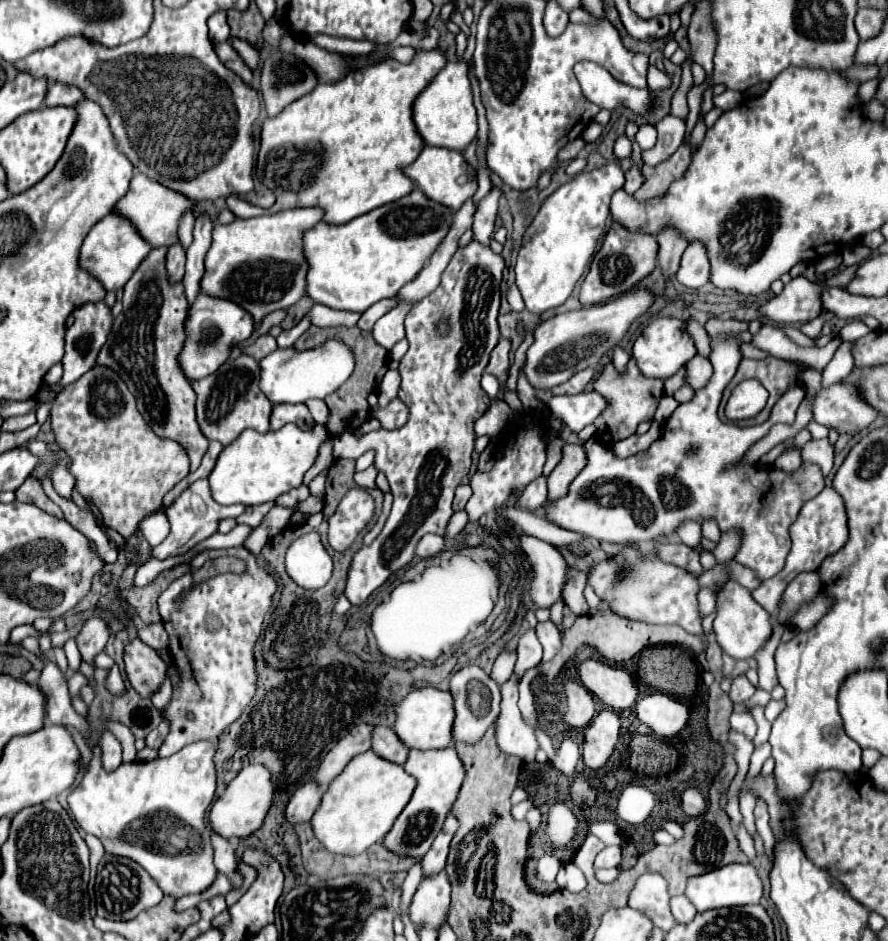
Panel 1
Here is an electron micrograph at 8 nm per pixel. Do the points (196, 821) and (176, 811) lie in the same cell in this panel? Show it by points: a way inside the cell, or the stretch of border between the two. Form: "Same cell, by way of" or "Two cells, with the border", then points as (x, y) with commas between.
Same cell, by way of (186, 815)

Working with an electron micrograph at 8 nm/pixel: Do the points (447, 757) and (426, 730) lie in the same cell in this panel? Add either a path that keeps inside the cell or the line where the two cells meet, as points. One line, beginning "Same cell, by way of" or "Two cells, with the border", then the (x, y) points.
Two cells, with the border (411, 749), (431, 750), (454, 747)

